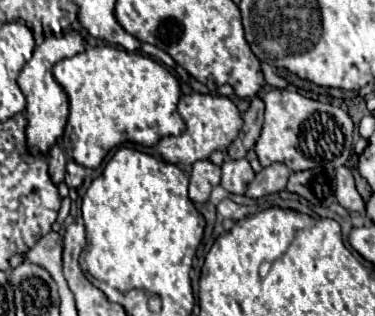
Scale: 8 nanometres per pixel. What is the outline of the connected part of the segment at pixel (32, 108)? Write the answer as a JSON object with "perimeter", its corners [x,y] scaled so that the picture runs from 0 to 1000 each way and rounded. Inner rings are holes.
{"perimeter":[[[187,95],[160,120],[133,114],[107,146],[91,152],[85,184],[64,203],[64,215],[48,241],[53,285],[64,291],[64,304],[75,316],[75,335],[69,335],[75,475],[91,481],[91,487],[123,487],[144,462],[144,449],[165,430],[176,380],[181,380],[181,304],[176,304],[171,278],[149,259],[149,247],[139,234],[139,209],[149,196],[160,196],[165,184],[187,184],[187,177],[219,165],[224,152],[229,152],[229,127],[203,95]]]}

